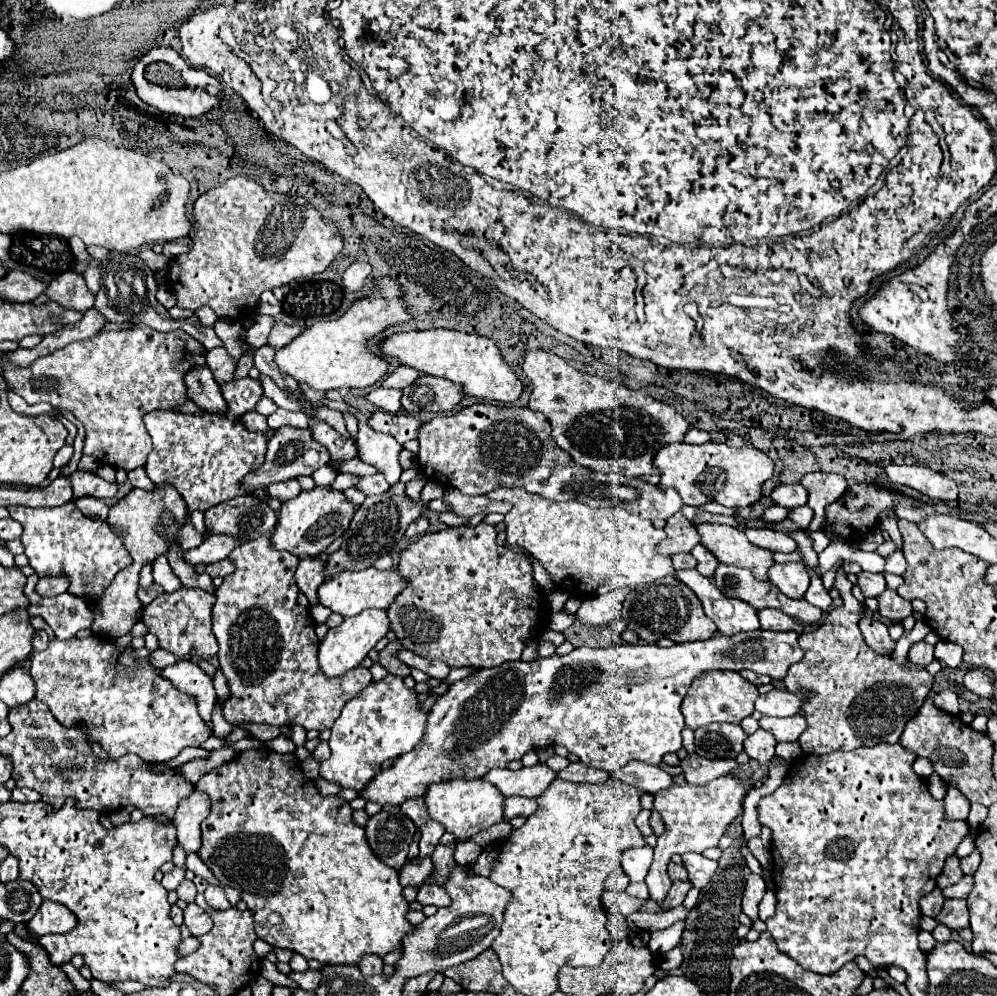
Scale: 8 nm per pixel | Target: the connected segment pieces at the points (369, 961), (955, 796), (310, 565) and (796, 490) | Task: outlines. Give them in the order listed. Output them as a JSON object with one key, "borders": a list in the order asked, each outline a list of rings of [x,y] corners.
{"borders":[[[[367,957],[359,963],[359,969],[365,977],[371,977],[371,975],[381,975],[383,973],[383,959],[377,959],[377,957]]],[[[953,787],[947,789],[947,795],[943,799],[943,805],[945,805],[945,817],[951,821],[965,821],[967,815],[969,815],[969,801],[959,793],[955,791]]],[[[321,557],[317,559],[301,559],[295,571],[295,583],[299,589],[305,593],[309,599],[310,606],[318,601],[317,590],[323,583],[323,561]]],[[[777,485],[771,493],[771,501],[775,505],[793,509],[807,503],[807,491],[801,485]]]]}

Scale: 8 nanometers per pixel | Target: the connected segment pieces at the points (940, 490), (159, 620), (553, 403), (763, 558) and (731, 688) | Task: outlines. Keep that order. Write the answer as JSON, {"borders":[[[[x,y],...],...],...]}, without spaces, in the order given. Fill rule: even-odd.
{"borders":[[[[889,465],[885,469],[885,473],[891,483],[917,489],[919,493],[927,495],[929,499],[937,499],[937,501],[955,501],[957,499],[957,485],[949,477],[937,473],[929,467]]],[[[181,587],[175,593],[163,593],[143,607],[141,621],[159,639],[159,647],[173,653],[177,661],[191,661],[191,651],[203,661],[209,661],[219,651],[217,639],[211,629],[211,607],[215,605],[215,595],[201,589]]],[[[529,351],[523,373],[533,391],[529,409],[539,411],[551,423],[551,437],[579,465],[599,473],[621,473],[639,477],[657,473],[651,465],[657,447],[683,441],[689,423],[671,407],[621,383],[579,373],[551,351]]],[[[701,523],[697,525],[697,533],[701,535],[701,545],[709,549],[719,563],[749,569],[757,579],[765,579],[769,563],[773,561],[769,549],[751,545],[741,531],[729,525]]],[[[707,671],[701,677],[695,679],[695,683],[689,687],[683,703],[681,713],[685,717],[685,725],[689,729],[699,729],[709,723],[739,723],[743,717],[749,717],[753,713],[753,703],[757,699],[759,691],[753,683],[745,681],[735,671]],[[713,717],[713,719],[711,719]]]]}

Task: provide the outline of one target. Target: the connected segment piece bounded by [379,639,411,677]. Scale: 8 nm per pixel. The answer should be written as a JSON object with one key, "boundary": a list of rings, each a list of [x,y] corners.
{"boundary":[[[399,639],[389,641],[387,647],[385,647],[383,651],[379,651],[379,663],[381,663],[387,671],[393,671],[395,675],[407,677],[407,675],[411,673],[411,669],[409,669],[405,663],[401,663],[401,661],[397,659],[397,653],[399,653],[401,649],[403,649],[403,645],[399,643]]]}

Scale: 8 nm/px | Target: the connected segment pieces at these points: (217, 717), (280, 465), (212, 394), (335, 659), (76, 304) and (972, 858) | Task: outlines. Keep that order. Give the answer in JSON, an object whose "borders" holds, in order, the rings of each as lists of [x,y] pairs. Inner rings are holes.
{"borders":[[[[216,701],[211,717],[213,724],[213,734],[220,739],[227,737],[233,728],[233,726],[224,719],[222,709],[223,704]]],[[[281,427],[273,433],[273,437],[267,443],[267,455],[265,455],[265,463],[259,469],[253,469],[251,473],[247,473],[241,479],[241,487],[249,493],[255,493],[259,489],[267,489],[273,483],[281,483],[281,481],[289,481],[295,479],[299,475],[313,475],[313,471],[317,471],[319,467],[329,463],[329,451],[315,443],[311,437],[309,429],[295,429],[295,427]]],[[[197,367],[197,371],[191,371],[185,377],[185,383],[189,387],[189,399],[201,407],[207,413],[215,415],[227,415],[227,401],[223,399],[221,387],[215,383],[211,371],[207,367]]],[[[365,609],[355,617],[343,619],[343,623],[335,629],[329,629],[325,639],[319,645],[319,667],[325,677],[341,677],[345,671],[355,669],[363,657],[375,647],[379,639],[383,639],[389,631],[389,619],[383,609]]],[[[65,271],[59,277],[55,277],[49,283],[45,295],[51,301],[59,303],[61,307],[75,309],[75,311],[91,309],[93,307],[93,299],[95,299],[95,295],[87,289],[85,279],[79,273],[75,273],[75,271]]],[[[975,849],[969,857],[963,857],[963,859],[959,861],[961,871],[963,871],[965,875],[973,875],[973,873],[977,871],[977,867],[979,867],[979,861],[981,861],[981,857],[979,857],[979,851]]]]}

